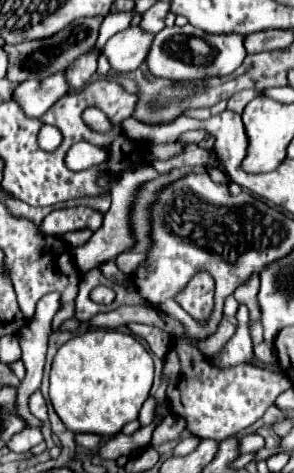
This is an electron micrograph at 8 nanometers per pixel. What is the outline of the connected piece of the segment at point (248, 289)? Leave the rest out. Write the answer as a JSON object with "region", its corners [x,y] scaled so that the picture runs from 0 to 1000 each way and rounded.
{"region":[[[857,581],[857,586],[850,586],[830,603],[816,603],[816,607],[803,611],[803,619],[796,619],[803,636],[844,649],[844,658],[850,658],[850,679],[878,679],[878,674],[884,674],[884,645],[878,645],[878,636],[871,636],[878,603],[884,603],[878,586]]]}

